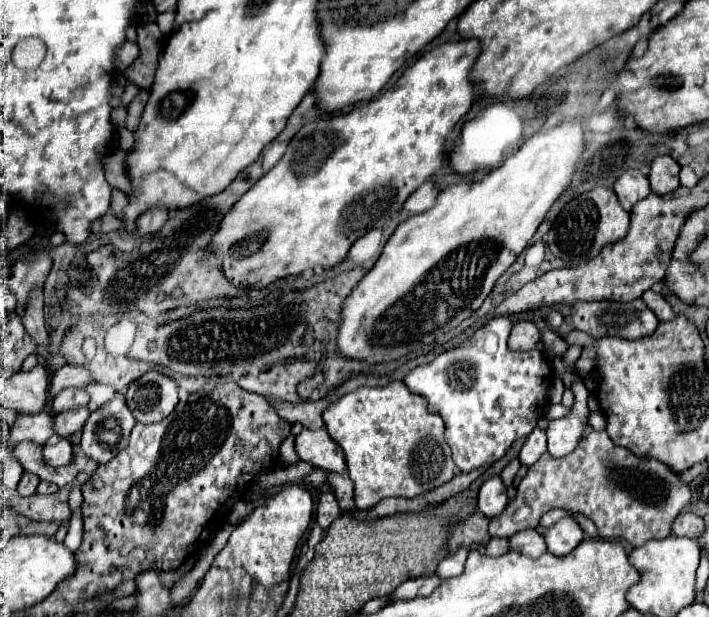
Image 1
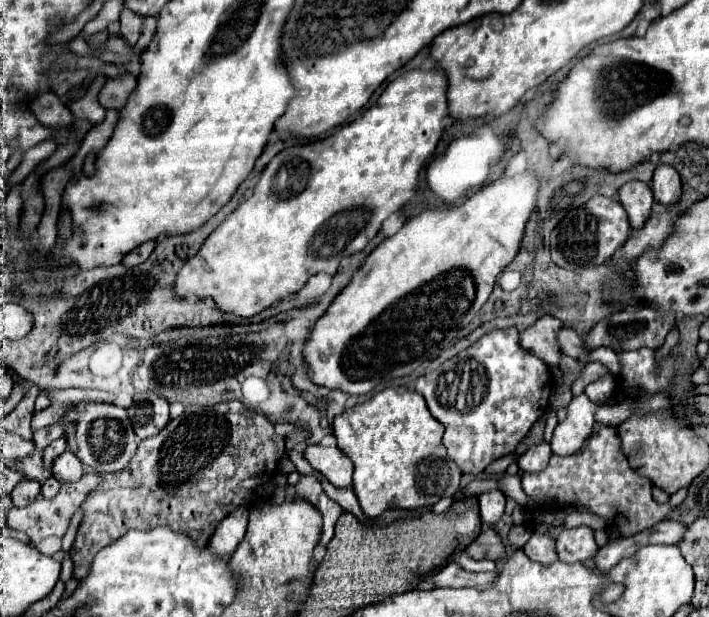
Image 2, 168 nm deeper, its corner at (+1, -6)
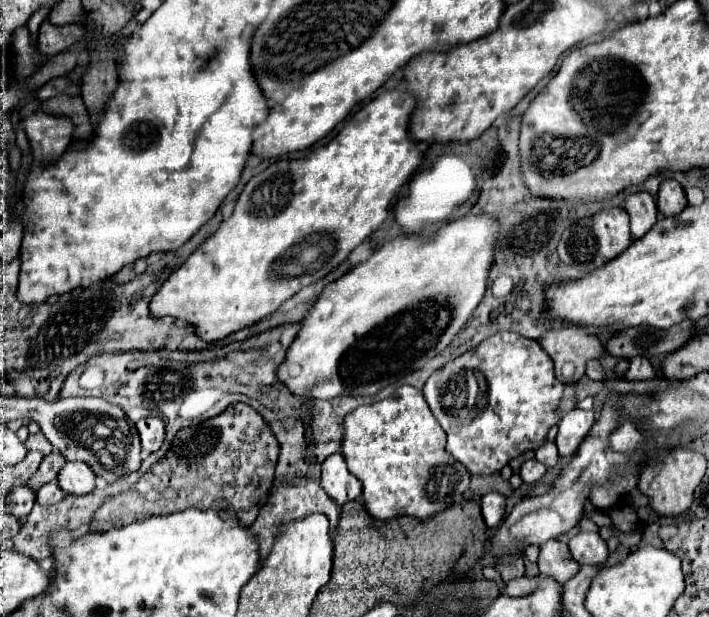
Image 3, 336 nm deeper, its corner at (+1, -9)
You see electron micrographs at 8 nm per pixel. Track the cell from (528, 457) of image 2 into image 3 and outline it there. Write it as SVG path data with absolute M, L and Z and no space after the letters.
M528 459L520 469L520 477L528 485L534 485L536 481L540 481L544 473L546 473L546 465L542 465L538 459Z

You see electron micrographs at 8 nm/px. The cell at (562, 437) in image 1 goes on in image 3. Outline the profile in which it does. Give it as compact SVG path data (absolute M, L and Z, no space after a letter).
M578 407L568 411L560 419L558 437L556 437L560 457L572 457L578 451L582 439L588 435L594 421L596 421L594 411L584 411L584 409L578 409Z

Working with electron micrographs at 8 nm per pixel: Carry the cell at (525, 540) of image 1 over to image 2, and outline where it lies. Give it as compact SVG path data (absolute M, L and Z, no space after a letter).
M534 532L532 538L526 542L524 546L524 552L530 560L542 564L542 566L550 566L552 562L558 560L558 554L556 554L556 540L550 538L548 534L538 534Z

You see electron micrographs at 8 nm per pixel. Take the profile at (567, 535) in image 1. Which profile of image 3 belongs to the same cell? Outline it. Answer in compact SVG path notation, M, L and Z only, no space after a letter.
M576 533L570 541L570 555L578 565L602 565L608 557L606 541L598 533Z

